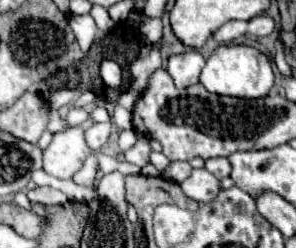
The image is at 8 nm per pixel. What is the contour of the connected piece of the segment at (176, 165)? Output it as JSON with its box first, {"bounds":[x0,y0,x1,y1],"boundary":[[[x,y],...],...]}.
{"bounds":[162,162,192,184],"boundary":[[[172,162],[172,164],[166,168],[166,172],[162,174],[162,178],[180,184],[182,180],[186,180],[186,178],[190,176],[190,172],[192,172],[192,166],[190,166],[188,162]]]}

